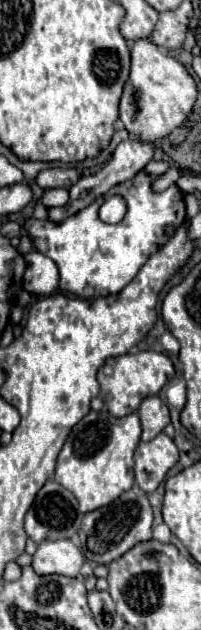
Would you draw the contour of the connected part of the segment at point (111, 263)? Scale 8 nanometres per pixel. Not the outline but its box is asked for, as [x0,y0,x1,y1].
[25,170,185,298]

